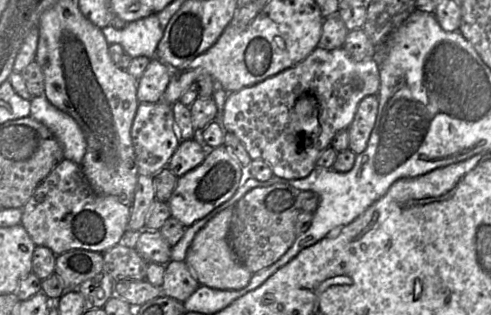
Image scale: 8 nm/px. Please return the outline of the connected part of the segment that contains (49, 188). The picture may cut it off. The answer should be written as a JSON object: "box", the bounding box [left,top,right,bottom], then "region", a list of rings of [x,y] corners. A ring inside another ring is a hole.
{"box":[21,159,131,256],"region":[[[63,159],[22,207],[21,224],[36,246],[47,247],[57,256],[73,249],[104,253],[124,241],[130,214],[131,205],[95,192],[81,165]]]}

